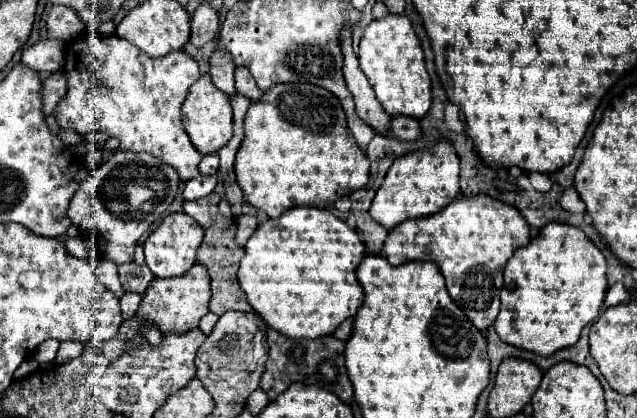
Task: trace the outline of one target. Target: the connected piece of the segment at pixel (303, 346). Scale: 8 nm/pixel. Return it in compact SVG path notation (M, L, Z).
M268 330L268 348L270 350L266 360L266 372L262 376L260 388L268 394L270 400L274 400L280 392L284 392L292 382L324 388L328 392L334 392L344 402L352 400L354 390L344 368L344 342L332 336L324 336L316 340L294 340L278 334L276 330Z

